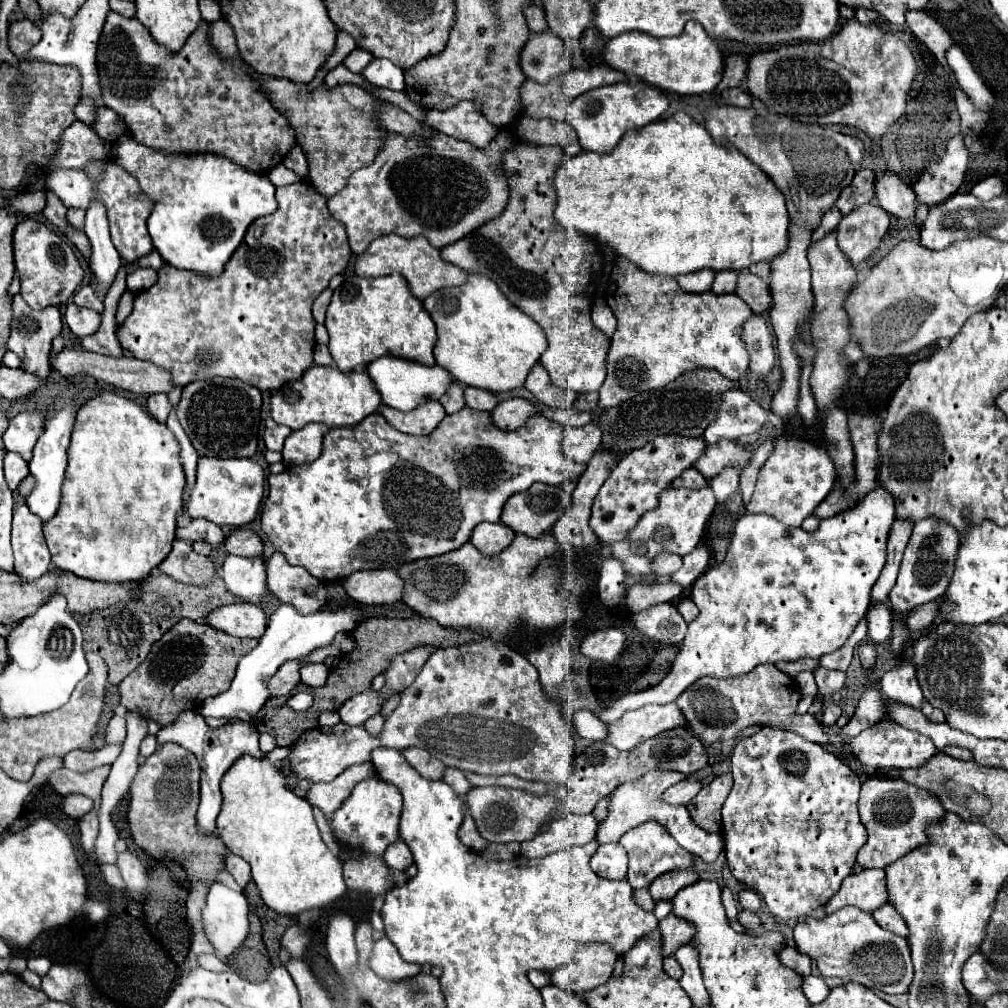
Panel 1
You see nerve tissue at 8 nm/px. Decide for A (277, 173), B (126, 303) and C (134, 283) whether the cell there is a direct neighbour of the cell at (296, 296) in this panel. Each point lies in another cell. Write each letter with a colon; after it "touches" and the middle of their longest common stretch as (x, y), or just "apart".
A: touches (288, 184)
B: touches (131, 309)
C: touches (151, 285)

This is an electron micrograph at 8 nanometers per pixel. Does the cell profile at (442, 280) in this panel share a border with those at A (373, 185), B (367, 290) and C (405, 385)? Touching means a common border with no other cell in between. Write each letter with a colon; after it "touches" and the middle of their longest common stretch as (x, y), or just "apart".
A: touches (404, 237)
B: touches (394, 273)
C: apart

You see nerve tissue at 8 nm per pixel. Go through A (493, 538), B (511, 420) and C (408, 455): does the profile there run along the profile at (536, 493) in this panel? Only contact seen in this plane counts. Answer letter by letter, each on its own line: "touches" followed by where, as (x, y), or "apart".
A: touches (508, 526)
B: apart
C: touches (523, 491)

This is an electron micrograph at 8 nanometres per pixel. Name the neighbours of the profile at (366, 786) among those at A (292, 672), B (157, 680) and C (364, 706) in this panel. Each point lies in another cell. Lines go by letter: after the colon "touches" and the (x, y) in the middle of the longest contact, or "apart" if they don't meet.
A: apart
B: apart
C: apart

